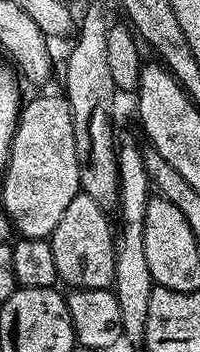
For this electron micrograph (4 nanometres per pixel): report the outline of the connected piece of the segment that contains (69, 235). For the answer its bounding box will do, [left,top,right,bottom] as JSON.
[48,192,115,290]

